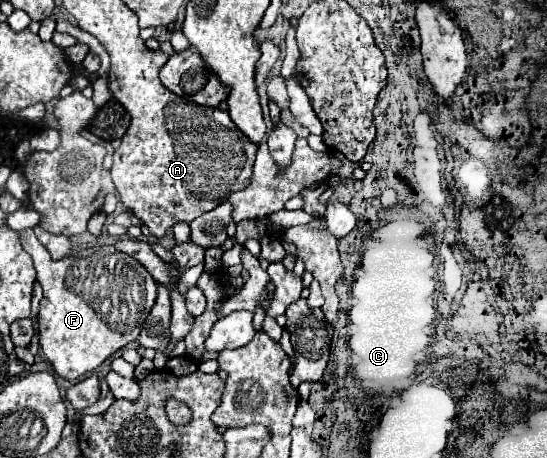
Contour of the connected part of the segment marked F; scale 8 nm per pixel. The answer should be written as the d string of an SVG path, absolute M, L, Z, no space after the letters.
M32 229L20 231L20 241L32 255L38 283L44 289L40 301L40 347L60 377L78 381L112 353L138 339L142 321L146 321L156 301L158 283L134 257L106 245L54 261L46 247L36 243Z

